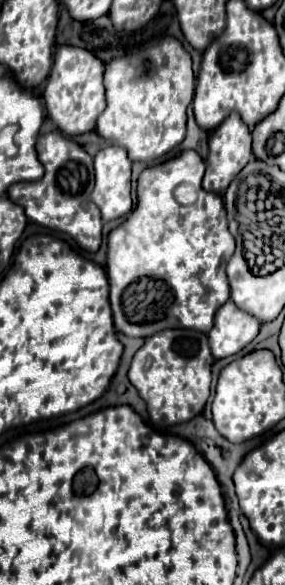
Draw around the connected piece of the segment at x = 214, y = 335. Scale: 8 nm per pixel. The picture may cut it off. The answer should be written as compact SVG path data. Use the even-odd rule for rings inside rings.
M227 300L215 314L215 324L209 332L209 346L215 358L227 358L241 352L257 334L261 322L239 310L233 300Z

